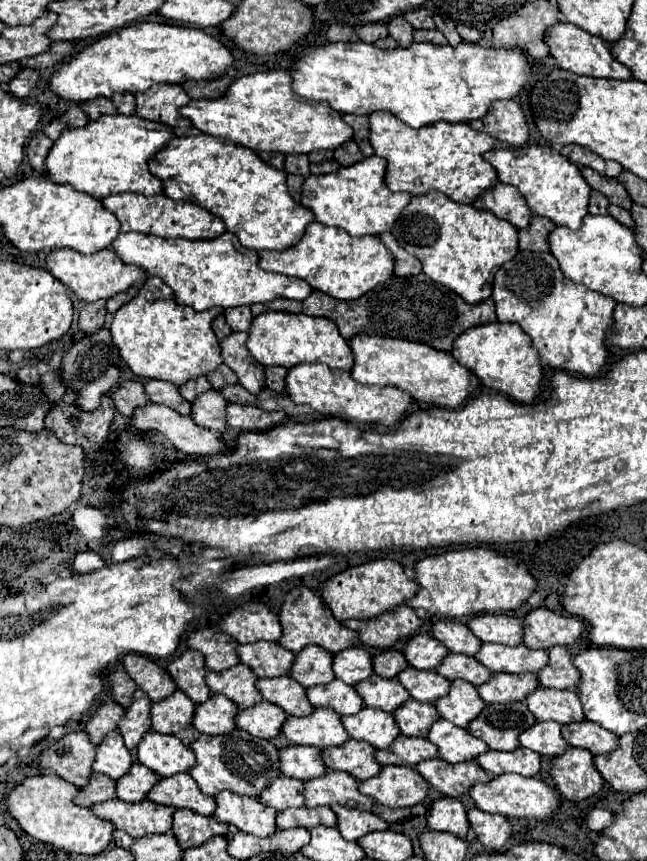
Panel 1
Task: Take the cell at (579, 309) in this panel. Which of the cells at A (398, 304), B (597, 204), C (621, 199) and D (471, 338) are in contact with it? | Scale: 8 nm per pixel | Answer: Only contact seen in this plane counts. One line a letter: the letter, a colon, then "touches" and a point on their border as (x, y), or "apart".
A: touches (494, 308)
B: apart
C: apart
D: touches (527, 335)

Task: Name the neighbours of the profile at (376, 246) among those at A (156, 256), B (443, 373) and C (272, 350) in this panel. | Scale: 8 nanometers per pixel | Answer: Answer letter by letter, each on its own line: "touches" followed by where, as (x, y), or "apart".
A: touches (283, 273)
B: apart
C: apart

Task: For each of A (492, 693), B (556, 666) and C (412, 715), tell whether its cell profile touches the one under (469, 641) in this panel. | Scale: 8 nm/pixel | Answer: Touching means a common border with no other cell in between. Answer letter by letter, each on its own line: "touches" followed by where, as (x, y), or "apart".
A: apart
B: apart
C: apart

